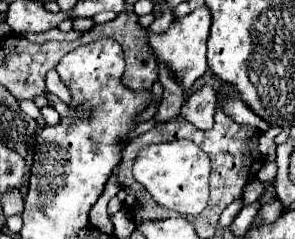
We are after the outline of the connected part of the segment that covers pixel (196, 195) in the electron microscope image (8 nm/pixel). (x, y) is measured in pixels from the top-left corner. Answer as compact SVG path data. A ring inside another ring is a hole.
M179 139L169 143L145 146L139 150L133 164L133 178L151 194L151 198L181 216L197 216L209 200L209 158L191 140Z

